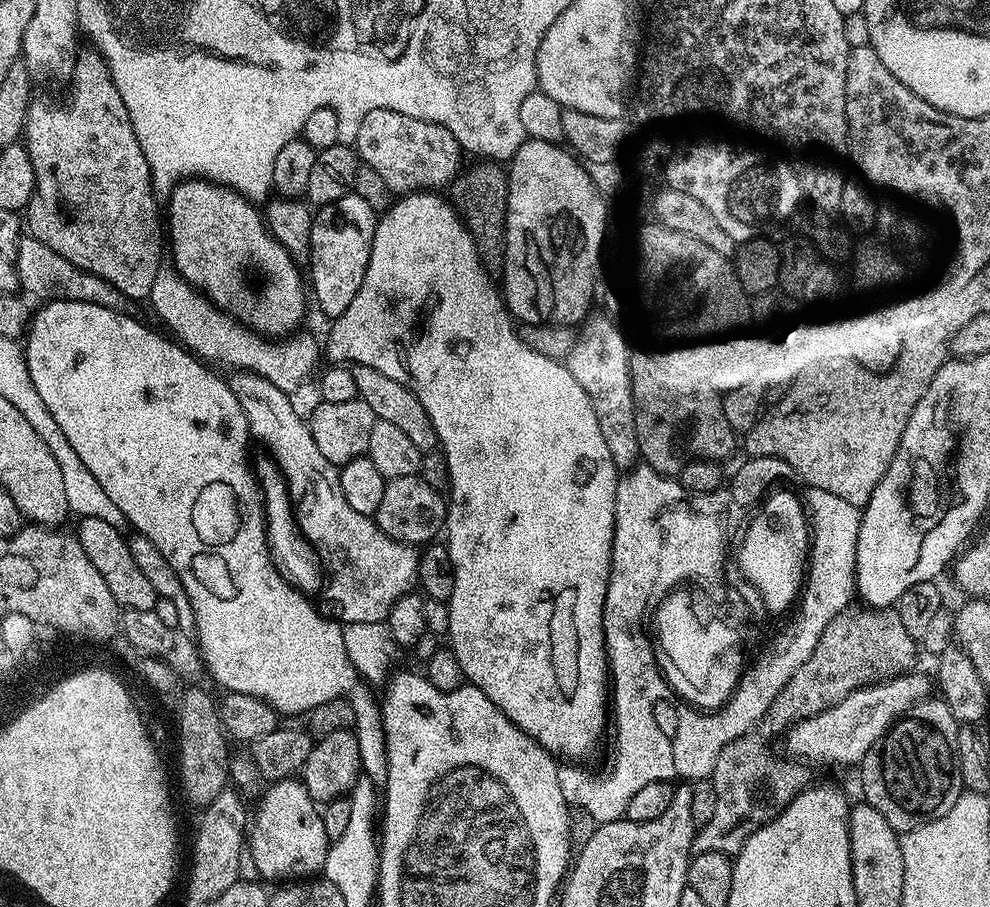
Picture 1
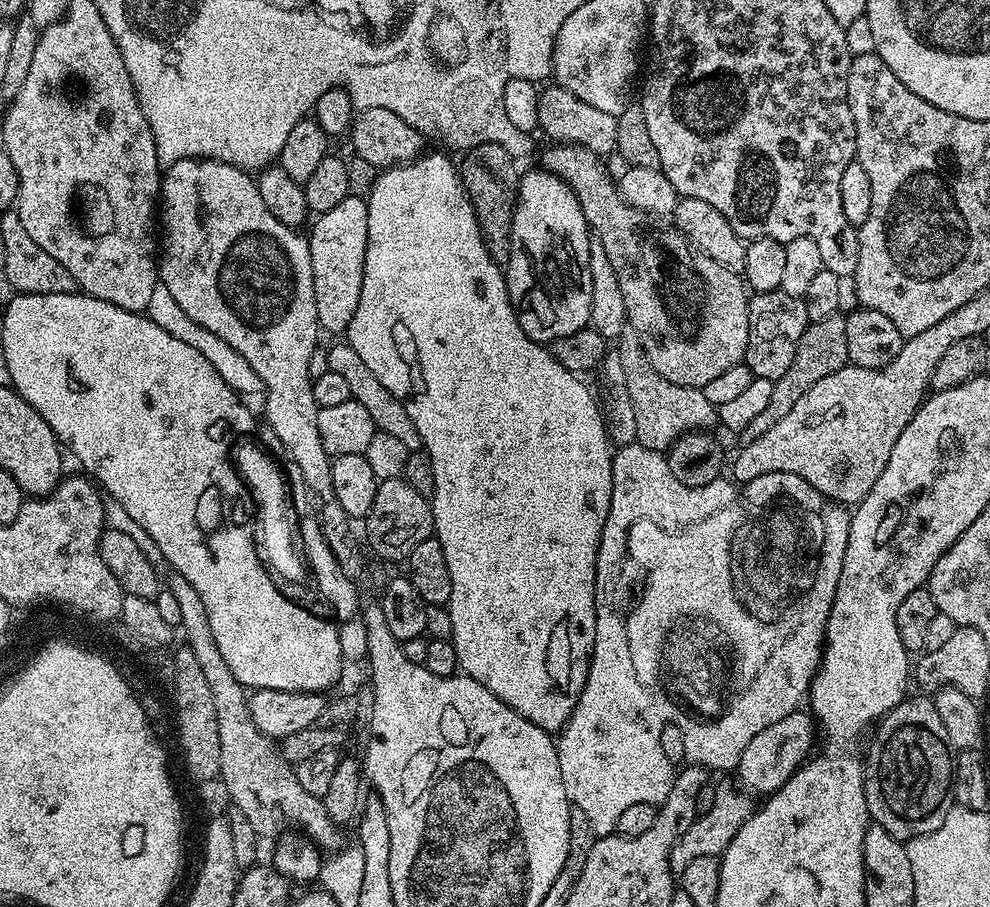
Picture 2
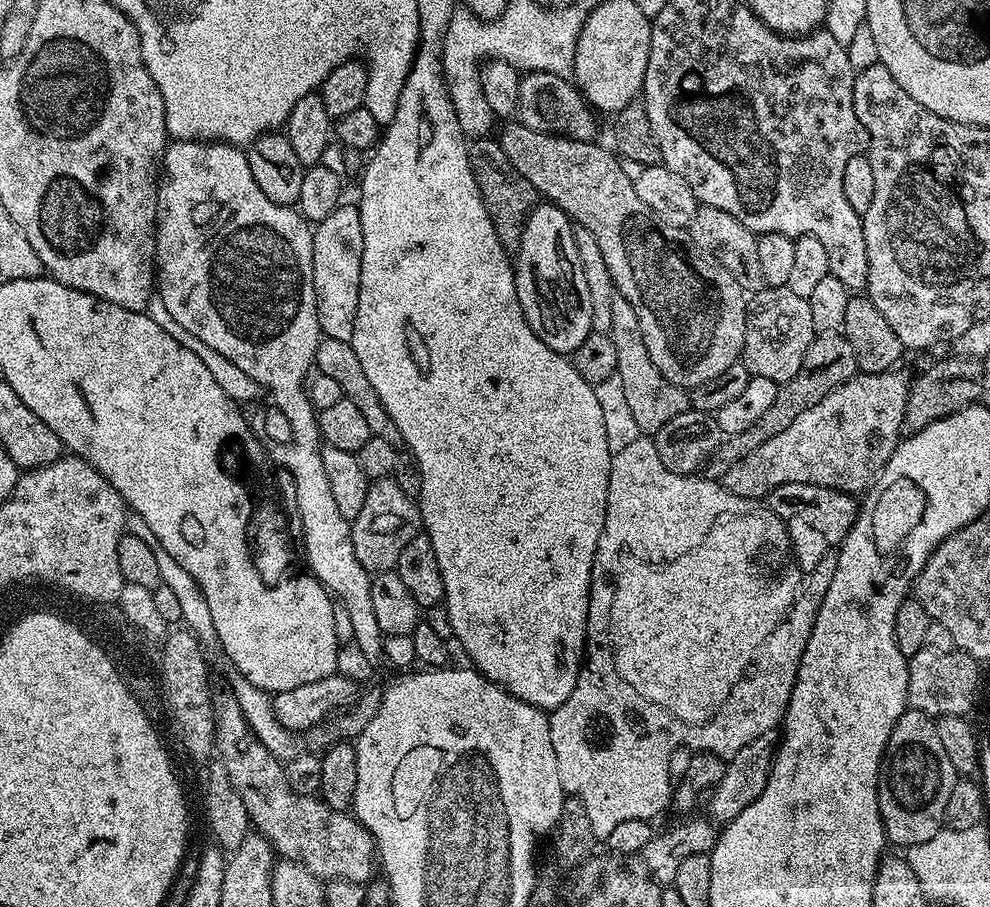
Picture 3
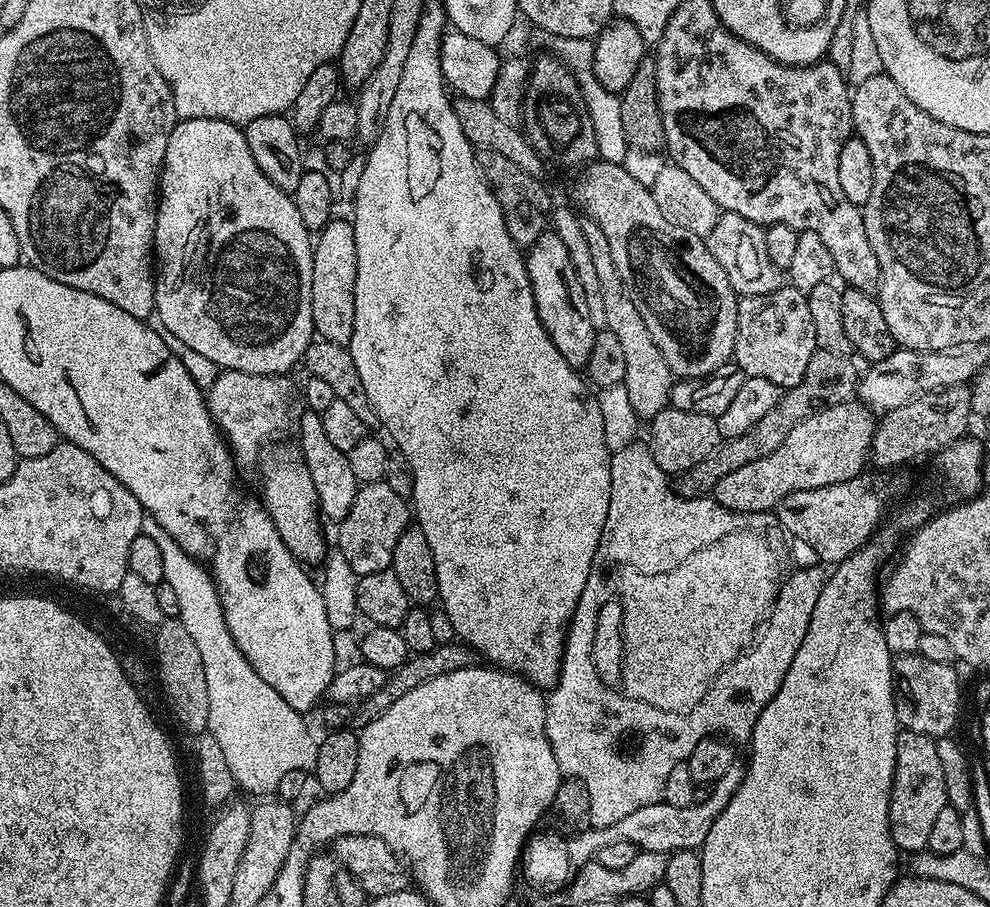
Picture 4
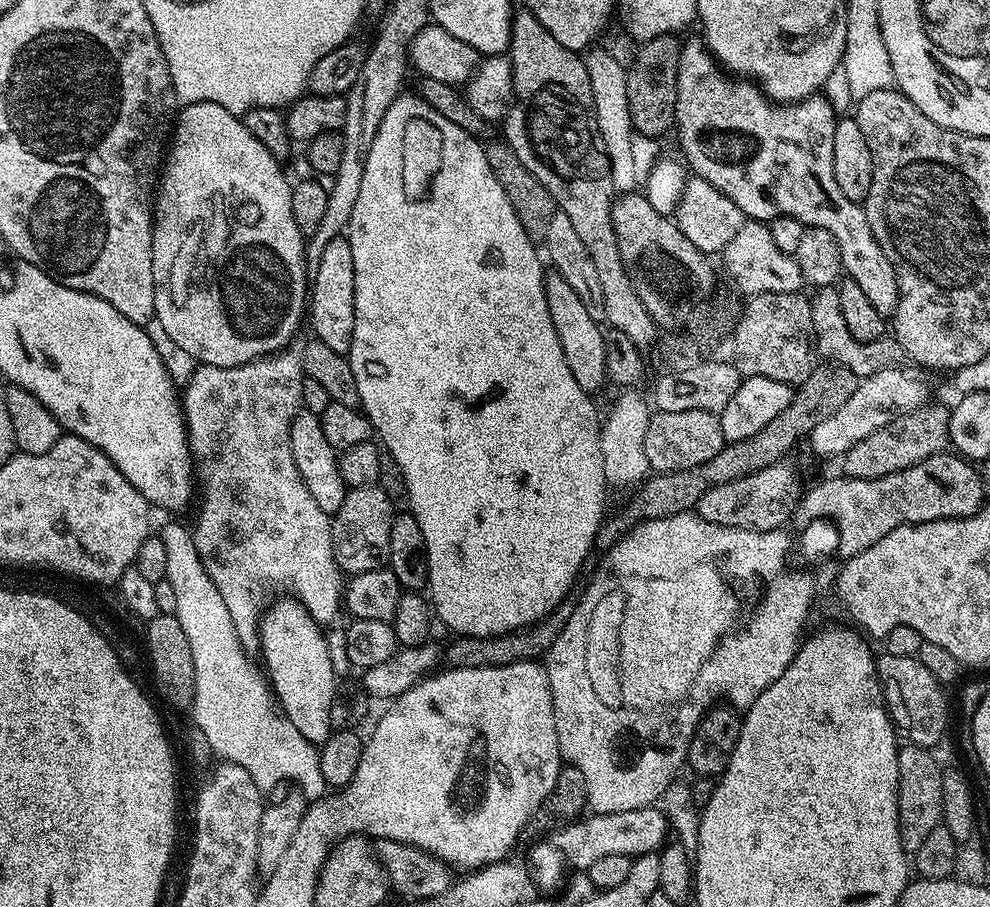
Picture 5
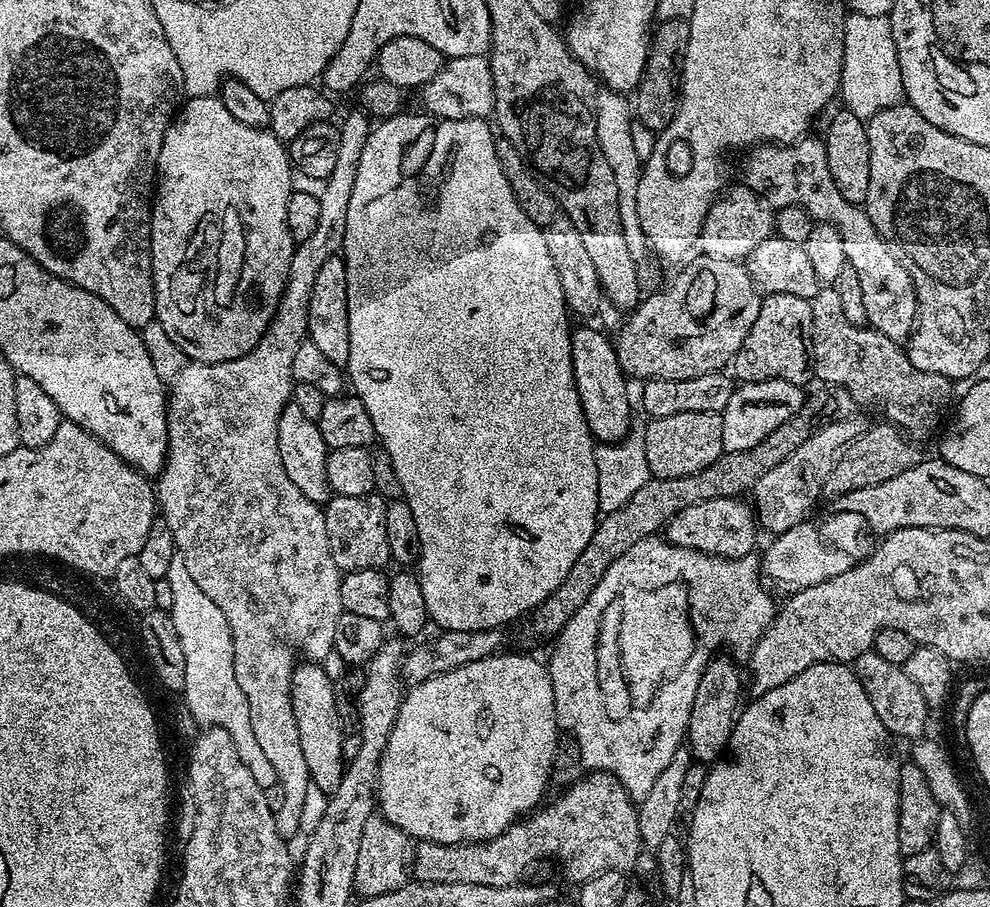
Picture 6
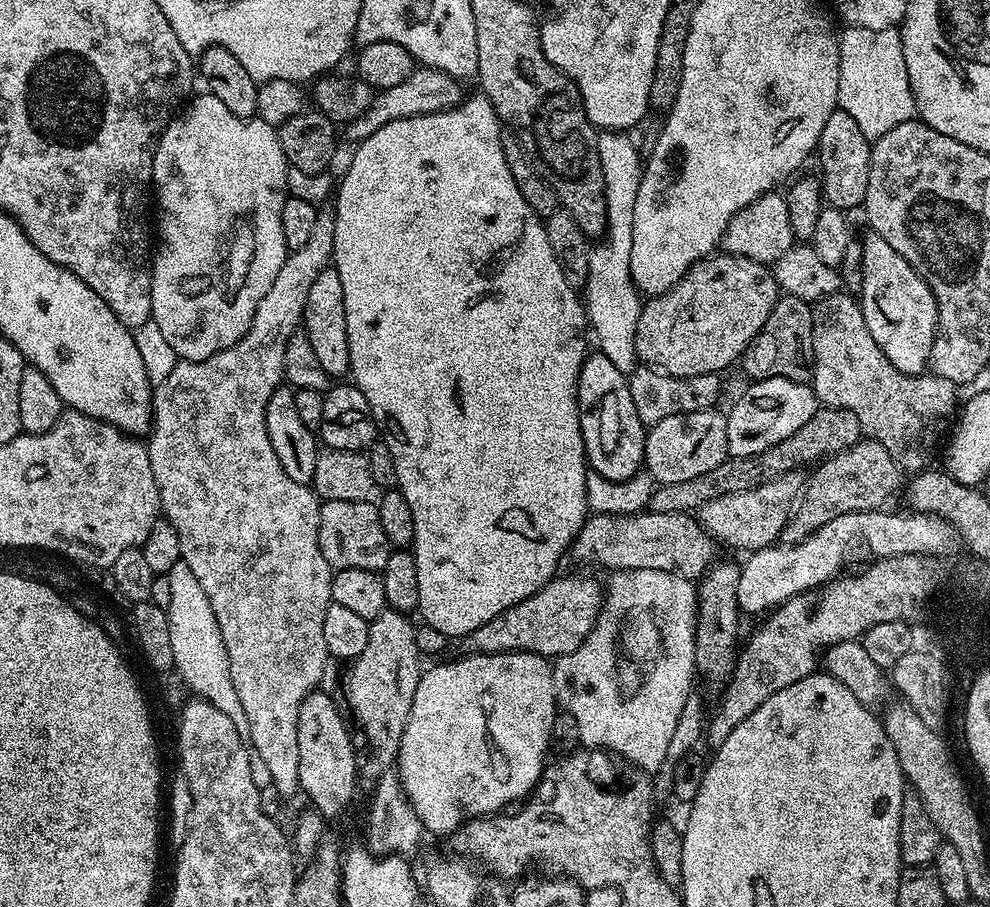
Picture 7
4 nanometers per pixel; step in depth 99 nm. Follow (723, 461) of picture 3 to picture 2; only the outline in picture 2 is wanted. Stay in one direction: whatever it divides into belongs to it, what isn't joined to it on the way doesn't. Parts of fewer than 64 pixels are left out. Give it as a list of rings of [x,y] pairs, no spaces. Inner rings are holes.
[[[837,314],[830,318],[822,318],[822,322],[809,323],[808,329],[804,331],[798,342],[796,353],[790,362],[790,370],[786,370],[786,374],[782,374],[782,378],[773,383],[770,403],[766,406],[766,410],[762,410],[762,414],[757,414],[754,422],[750,422],[750,426],[746,426],[746,430],[742,433],[743,439],[750,441],[766,434],[770,426],[782,422],[782,418],[790,414],[794,402],[798,402],[798,398],[802,398],[802,394],[806,394],[806,390],[810,390],[810,386],[818,382],[818,378],[826,378],[826,374],[834,374],[834,370],[842,370],[847,363],[849,358],[846,350],[844,316]]]

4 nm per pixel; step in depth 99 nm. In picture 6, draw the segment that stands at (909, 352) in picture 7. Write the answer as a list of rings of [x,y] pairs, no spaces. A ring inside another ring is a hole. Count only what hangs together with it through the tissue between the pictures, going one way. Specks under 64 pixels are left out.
[[[812,134],[805,135],[803,138],[796,140],[792,144],[766,144],[753,147],[747,153],[748,156],[744,160],[744,180],[742,180],[743,187],[754,190],[757,196],[761,197],[769,208],[775,210],[782,206],[802,206],[802,210],[806,210],[811,214],[813,221],[827,222],[833,224],[838,230],[838,234],[842,234],[842,247],[846,249],[846,258],[848,264],[854,266],[855,272],[858,274],[858,283],[862,286],[862,299],[866,305],[866,318],[871,327],[877,328],[882,334],[886,334],[886,338],[895,340],[897,342],[907,341],[908,337],[912,335],[912,329],[916,326],[916,291],[914,290],[914,282],[910,278],[910,274],[906,274],[906,266],[902,266],[898,262],[898,258],[894,258],[894,254],[890,254],[890,246],[886,246],[884,239],[878,234],[878,230],[874,230],[874,222],[870,222],[870,218],[865,214],[863,207],[859,204],[851,204],[846,202],[846,198],[842,198],[842,194],[838,194],[838,186],[834,186],[834,178],[830,178],[830,166],[826,163],[826,146],[823,139],[812,137]]]

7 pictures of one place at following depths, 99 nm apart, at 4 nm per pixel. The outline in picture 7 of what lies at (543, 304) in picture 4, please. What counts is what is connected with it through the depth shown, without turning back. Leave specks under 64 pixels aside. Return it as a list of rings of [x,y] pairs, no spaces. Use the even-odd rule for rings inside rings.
[[[596,350],[585,355],[576,387],[578,418],[582,430],[584,454],[589,469],[608,480],[626,480],[641,471],[644,462],[644,438],[646,426],[634,410],[634,398],[630,398],[628,376],[617,370],[610,358]]]

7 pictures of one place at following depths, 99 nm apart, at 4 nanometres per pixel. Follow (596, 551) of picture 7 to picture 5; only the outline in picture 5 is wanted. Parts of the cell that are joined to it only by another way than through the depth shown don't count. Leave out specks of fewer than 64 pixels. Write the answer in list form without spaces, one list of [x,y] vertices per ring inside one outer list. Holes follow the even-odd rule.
[[[781,462],[766,466],[766,470],[746,474],[746,478],[726,482],[723,486],[714,486],[714,490],[706,490],[706,494],[698,498],[694,511],[706,522],[716,523],[718,526],[774,531],[783,529],[787,520],[789,523],[793,519],[801,494],[802,487],[800,488],[795,470],[788,462]]]

